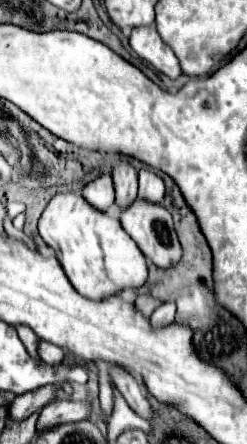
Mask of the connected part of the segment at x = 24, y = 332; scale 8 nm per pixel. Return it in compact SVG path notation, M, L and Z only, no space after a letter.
M16 326L16 332L18 332L18 336L20 336L22 344L26 346L28 354L30 354L30 356L34 356L34 358L38 358L38 354L36 354L36 344L38 344L38 338L34 336L34 332L32 332L28 326Z

